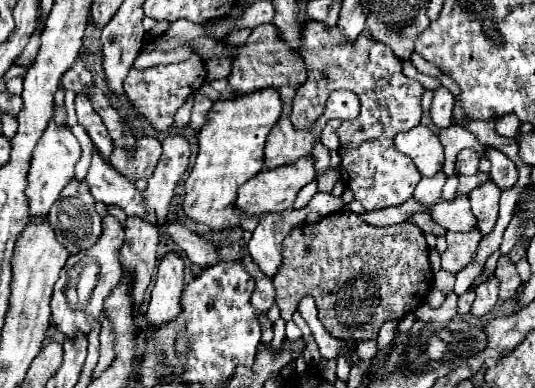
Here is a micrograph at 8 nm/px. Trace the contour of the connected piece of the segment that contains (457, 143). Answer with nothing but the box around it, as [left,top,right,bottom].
[440,124,491,180]

